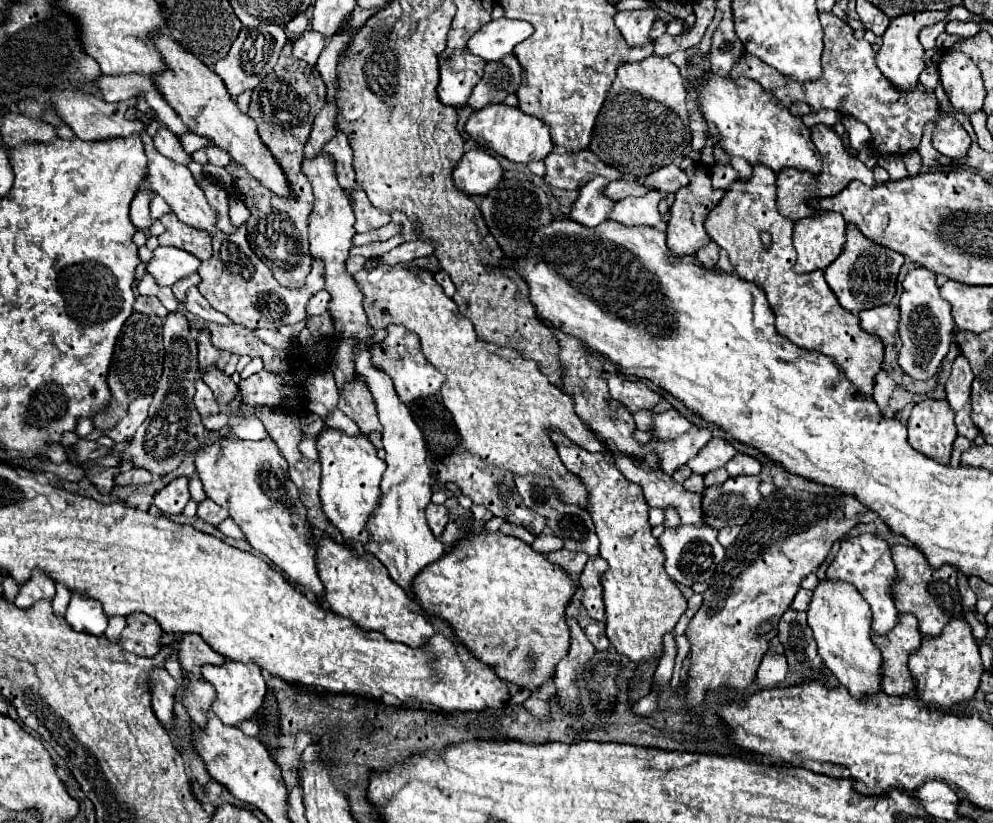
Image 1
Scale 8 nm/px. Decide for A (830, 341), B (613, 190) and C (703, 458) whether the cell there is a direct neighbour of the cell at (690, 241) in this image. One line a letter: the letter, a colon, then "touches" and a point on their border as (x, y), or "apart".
A: touches (708, 216)
B: apart
C: apart

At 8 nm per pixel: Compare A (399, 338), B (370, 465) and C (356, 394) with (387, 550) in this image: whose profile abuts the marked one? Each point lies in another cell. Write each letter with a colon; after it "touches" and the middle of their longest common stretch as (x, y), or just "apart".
A: touches (386, 375)
B: touches (378, 504)
C: touches (374, 404)

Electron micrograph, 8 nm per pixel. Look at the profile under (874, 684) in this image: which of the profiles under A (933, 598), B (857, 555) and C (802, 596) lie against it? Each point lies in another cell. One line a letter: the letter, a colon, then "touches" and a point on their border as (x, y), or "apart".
A: apart
B: touches (860, 595)
C: touches (809, 600)

